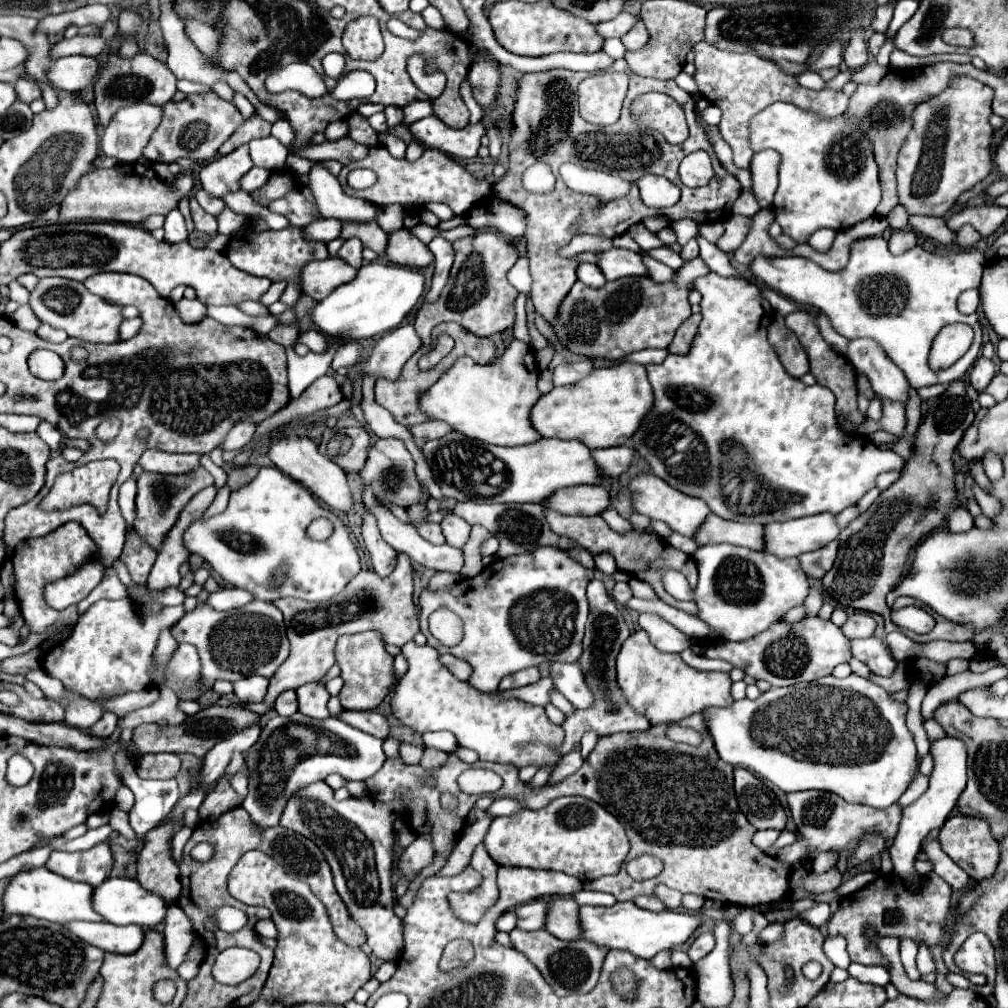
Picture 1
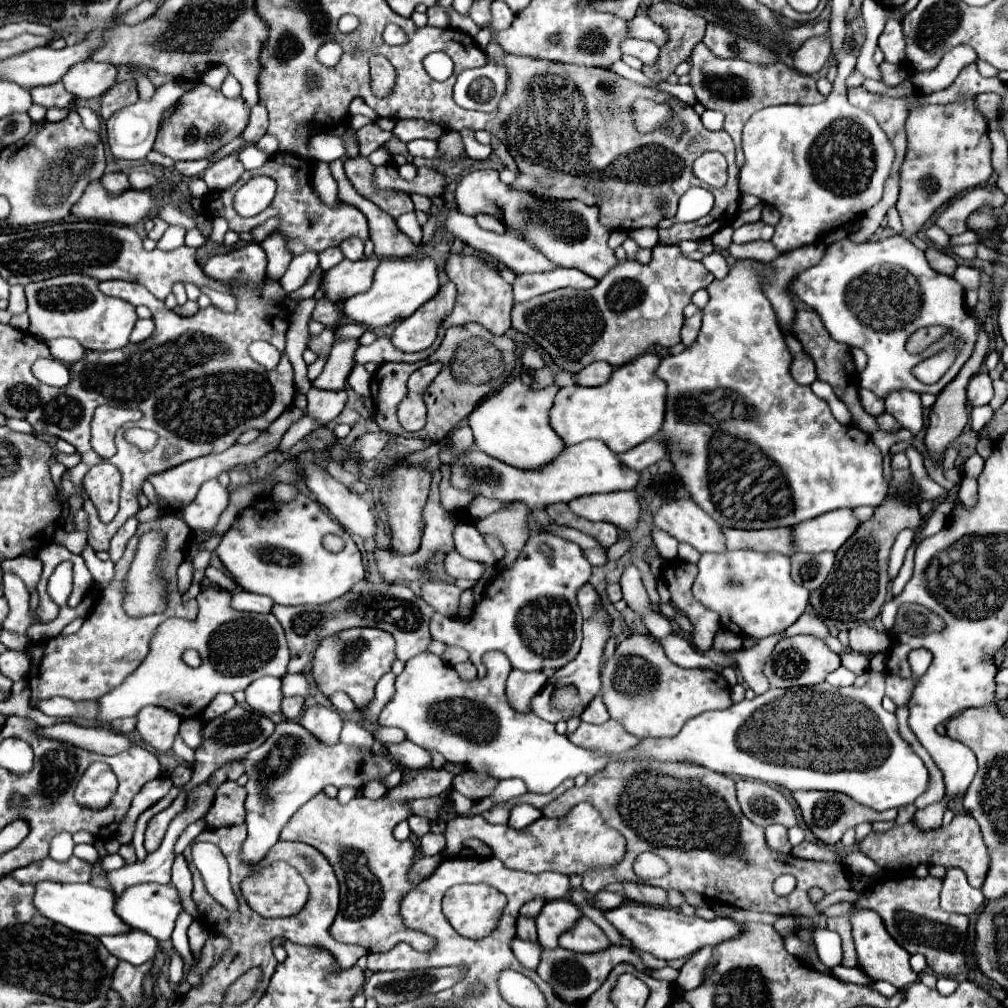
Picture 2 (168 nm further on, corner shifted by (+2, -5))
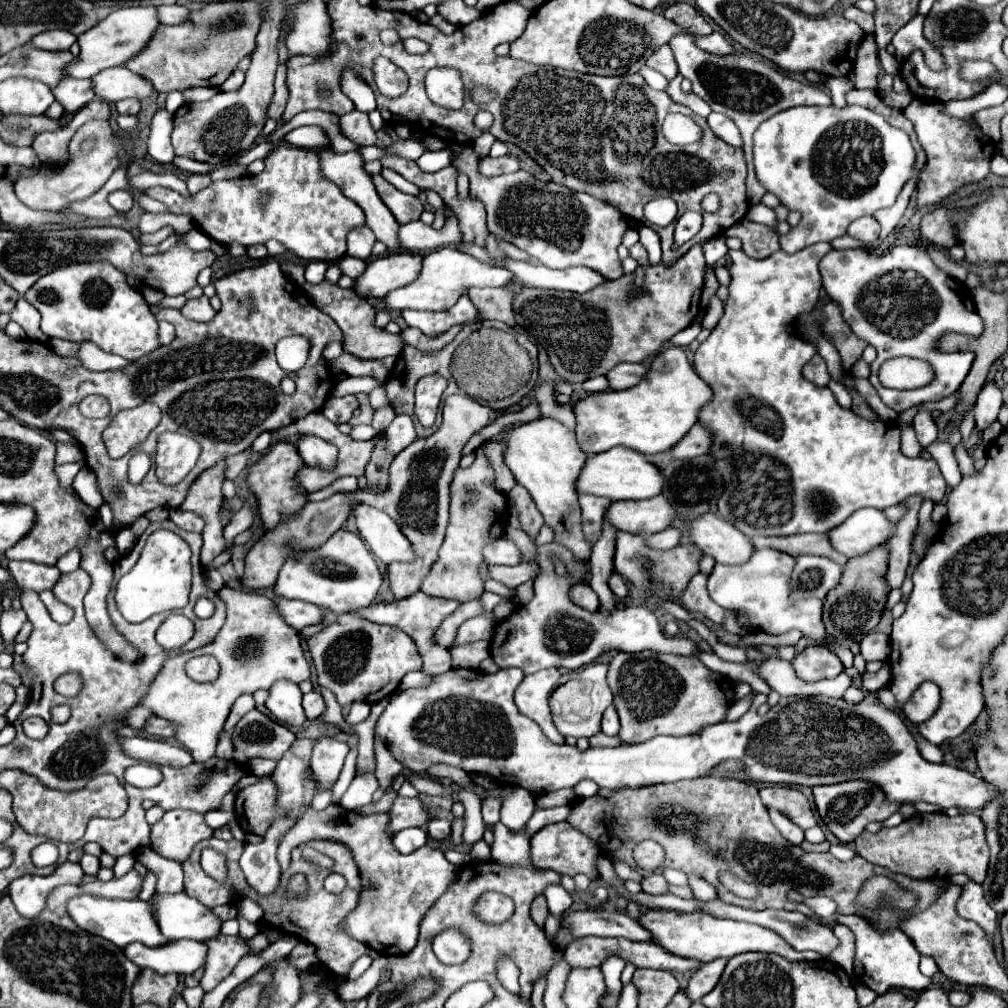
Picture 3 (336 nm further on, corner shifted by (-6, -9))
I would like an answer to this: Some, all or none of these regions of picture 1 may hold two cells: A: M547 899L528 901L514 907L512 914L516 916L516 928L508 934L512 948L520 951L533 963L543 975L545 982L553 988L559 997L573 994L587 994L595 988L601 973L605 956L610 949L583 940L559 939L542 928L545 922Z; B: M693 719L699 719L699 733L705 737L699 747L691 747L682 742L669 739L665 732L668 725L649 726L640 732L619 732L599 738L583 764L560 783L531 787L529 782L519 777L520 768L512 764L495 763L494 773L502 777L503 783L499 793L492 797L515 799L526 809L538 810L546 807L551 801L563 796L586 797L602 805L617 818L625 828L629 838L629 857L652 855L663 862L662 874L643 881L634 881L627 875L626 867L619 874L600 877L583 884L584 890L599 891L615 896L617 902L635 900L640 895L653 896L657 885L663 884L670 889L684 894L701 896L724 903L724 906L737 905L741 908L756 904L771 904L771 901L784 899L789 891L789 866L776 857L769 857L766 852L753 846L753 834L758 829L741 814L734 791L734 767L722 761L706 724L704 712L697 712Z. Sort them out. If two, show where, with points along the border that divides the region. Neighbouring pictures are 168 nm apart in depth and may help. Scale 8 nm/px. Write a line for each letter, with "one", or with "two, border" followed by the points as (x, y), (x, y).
A: two, border (515, 928), (520, 930), (542, 928)
B: one

